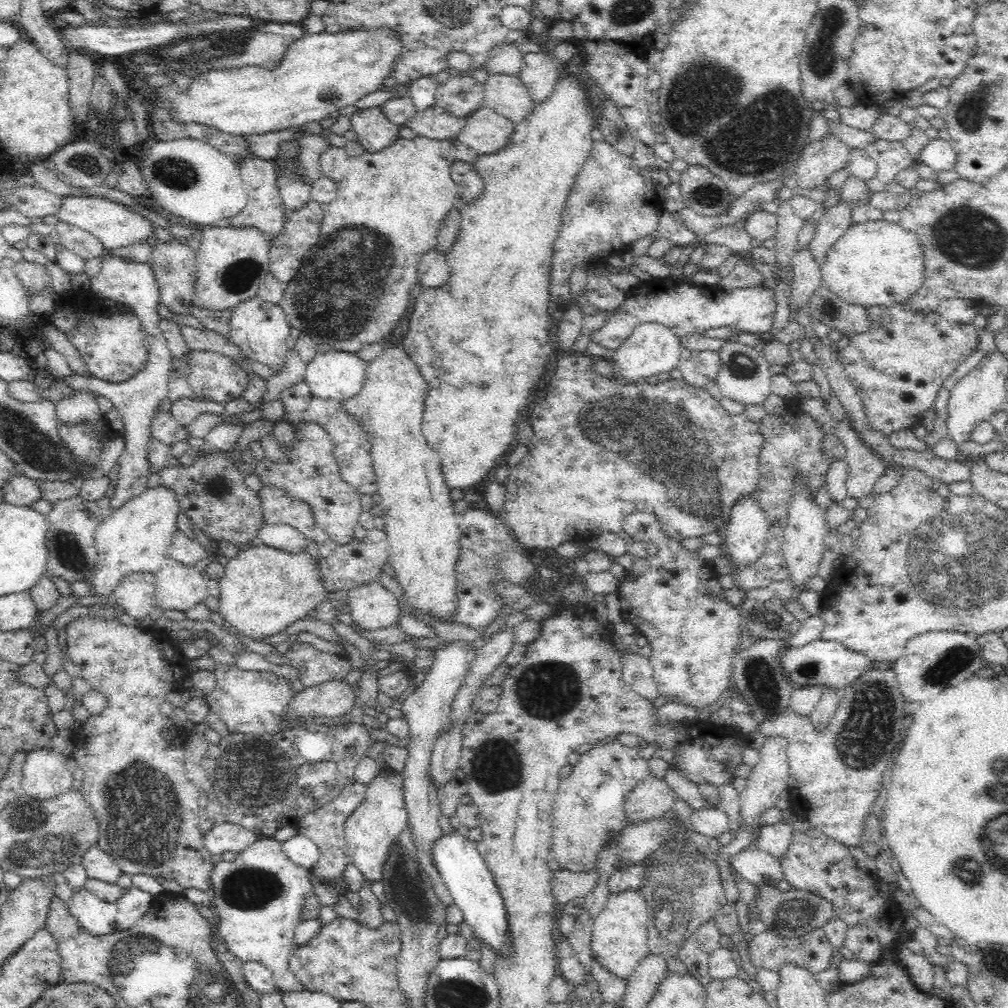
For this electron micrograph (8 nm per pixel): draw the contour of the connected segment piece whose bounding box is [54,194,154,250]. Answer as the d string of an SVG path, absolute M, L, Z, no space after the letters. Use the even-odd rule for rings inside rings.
M73 194L72 196L63 196L62 206L54 215L66 224L90 232L100 239L107 250L146 241L153 234L154 224L146 217L135 213L134 208L126 208L122 204L111 202L103 197L84 198L84 196L73 196Z

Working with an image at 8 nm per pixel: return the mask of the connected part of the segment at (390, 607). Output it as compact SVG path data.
M378 580L345 592L345 603L350 608L353 622L363 629L386 628L400 618L396 597Z

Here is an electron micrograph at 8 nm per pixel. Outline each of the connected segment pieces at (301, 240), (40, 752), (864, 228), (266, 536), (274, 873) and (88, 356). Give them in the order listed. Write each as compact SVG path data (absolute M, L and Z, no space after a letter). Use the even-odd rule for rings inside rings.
M310 200L298 210L286 209L282 232L269 241L270 252L269 272L272 273L284 286L293 279L298 272L305 254L318 242L319 230L323 219L323 209L319 203Z
M50 746L27 753L21 785L25 795L48 800L72 790L72 767Z
M886 220L853 223L830 247L819 266L827 289L846 304L870 308L908 300L924 282L924 258L918 235Z
M266 524L259 528L257 543L273 547L286 553L302 553L308 541L304 534L286 524Z
M274 838L258 839L247 846L234 861L215 860L210 876L214 892L213 903L219 911L219 927L227 950L243 964L258 962L267 966L273 976L274 984L286 992L302 992L303 984L289 969L290 956L295 950L294 933L301 922L301 911L307 895L313 892L309 870L294 864L282 850L281 842Z
M79 289L69 293L68 297L57 296L56 309L53 313L58 313L67 305L76 306L80 311L91 311L91 323L89 325L76 325L71 331L65 333L68 340L76 347L76 350L81 355L81 358L86 362L86 366L90 374L108 382L119 383L128 380L136 372L140 372L146 366L148 360L148 351L146 351L146 337L142 333L142 325L136 313L132 310L116 315L102 315L100 309L102 299L92 295L89 290Z

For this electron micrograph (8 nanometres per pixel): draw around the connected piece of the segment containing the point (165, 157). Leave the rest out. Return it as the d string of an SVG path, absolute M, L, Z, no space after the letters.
M196 139L151 141L140 170L148 191L162 210L168 210L166 214L196 222L198 227L234 217L246 207L247 192L237 164L208 143Z

